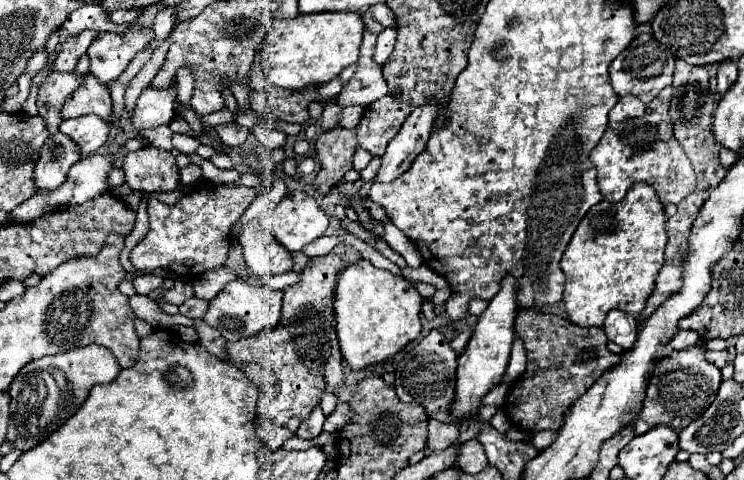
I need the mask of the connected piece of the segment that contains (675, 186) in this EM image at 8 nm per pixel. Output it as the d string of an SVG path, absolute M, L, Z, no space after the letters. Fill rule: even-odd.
M666 86L652 102L644 104L640 98L628 94L610 110L608 128L596 148L590 152L590 162L598 172L598 186L606 200L620 202L628 188L636 182L650 184L662 204L678 204L692 194L696 178L690 160L674 138L670 118L670 100L674 86Z

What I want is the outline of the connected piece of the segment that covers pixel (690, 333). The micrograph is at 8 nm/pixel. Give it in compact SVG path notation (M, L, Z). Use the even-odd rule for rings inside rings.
M678 330L676 336L670 340L670 346L674 350L684 350L684 348L690 348L692 344L696 344L698 340L700 340L700 336L696 330Z

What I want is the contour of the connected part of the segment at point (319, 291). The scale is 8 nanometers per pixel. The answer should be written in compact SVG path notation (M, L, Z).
M334 254L310 258L308 266L302 270L300 282L284 288L280 324L256 336L227 343L228 360L236 366L242 368L244 364L256 362L266 370L270 368L270 372L278 378L278 396L266 406L266 414L272 424L284 426L292 416L308 416L308 412L320 402L322 390L334 392L342 384L342 356L336 344L332 320L332 292L336 286L336 274L346 266L342 260L342 256Z

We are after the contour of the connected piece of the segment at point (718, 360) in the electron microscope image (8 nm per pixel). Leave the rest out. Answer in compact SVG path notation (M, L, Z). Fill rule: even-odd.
M711 351L706 352L706 359L717 366L719 369L728 363L728 356L726 351Z

